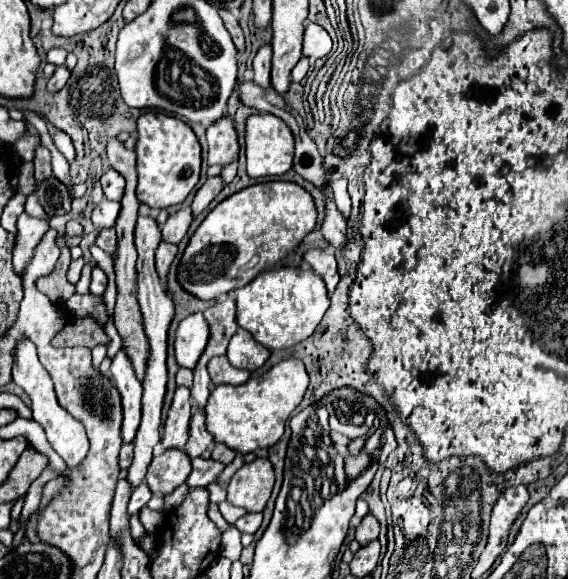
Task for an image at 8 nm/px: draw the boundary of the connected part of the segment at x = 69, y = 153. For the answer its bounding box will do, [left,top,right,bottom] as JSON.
[45,120,75,164]

